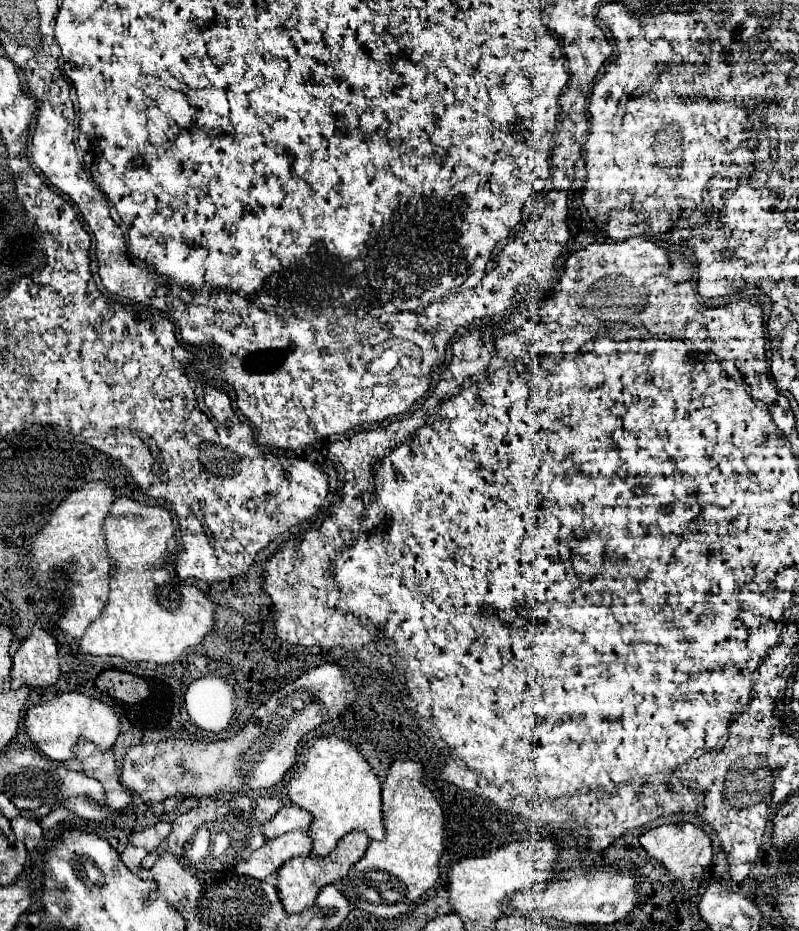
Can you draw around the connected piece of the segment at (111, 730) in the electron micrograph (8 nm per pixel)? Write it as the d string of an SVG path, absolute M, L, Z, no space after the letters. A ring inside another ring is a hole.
M79 692L57 694L49 702L37 704L27 710L25 714L25 730L29 740L35 748L55 762L65 762L73 758L73 748L77 746L79 738L93 742L99 750L107 750L115 744L119 736L119 718L115 710L95 698L89 698Z

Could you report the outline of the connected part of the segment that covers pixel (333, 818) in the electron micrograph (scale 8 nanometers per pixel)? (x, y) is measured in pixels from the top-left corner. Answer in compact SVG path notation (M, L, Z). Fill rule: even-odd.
M313 738L305 742L299 762L291 770L287 784L289 800L313 816L307 830L315 856L327 856L339 838L347 832L361 830L371 840L383 840L385 828L381 818L381 782L365 758L339 738Z

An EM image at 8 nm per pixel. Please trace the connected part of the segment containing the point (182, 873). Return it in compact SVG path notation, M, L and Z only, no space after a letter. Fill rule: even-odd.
M164 853L150 870L139 870L137 872L143 879L150 879L157 883L157 890L148 896L149 899L161 899L165 902L167 896L173 900L171 906L179 906L179 896L187 898L187 904L191 910L197 910L197 898L201 896L201 882L187 870L181 868L171 853Z

